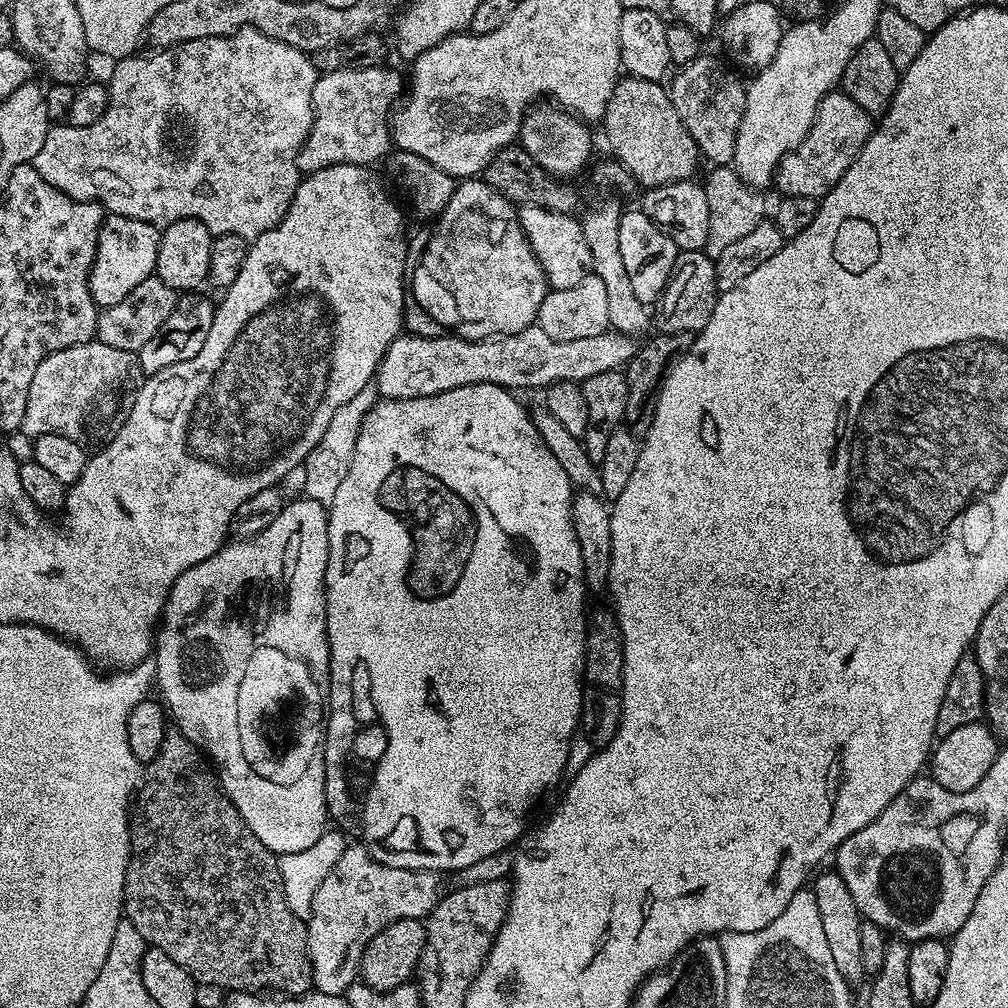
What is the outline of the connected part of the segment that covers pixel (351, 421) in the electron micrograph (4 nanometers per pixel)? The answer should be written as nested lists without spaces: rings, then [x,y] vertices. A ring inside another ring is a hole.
[[[373,379],[362,386],[345,405],[338,407],[333,417],[330,418],[318,445],[314,446],[314,450],[307,455],[303,463],[306,470],[304,493],[307,499],[318,501],[325,506],[332,502],[335,491],[339,489],[339,484],[346,478],[346,473],[350,468],[350,458],[353,457],[354,445],[358,440],[361,424],[365,420],[366,413],[376,404],[379,396],[377,384]]]

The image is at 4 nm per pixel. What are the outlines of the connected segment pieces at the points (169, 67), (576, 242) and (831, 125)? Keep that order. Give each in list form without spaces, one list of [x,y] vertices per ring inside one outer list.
[[[243,28],[243,29],[242,29],[242,30],[238,30],[238,31],[237,31],[237,32],[236,32],[236,33],[234,33],[234,35],[232,35],[232,36],[215,36],[215,37],[214,37],[214,38],[198,38],[198,39],[197,39],[197,40],[195,40],[195,41],[194,41],[194,42],[182,42],[182,43],[181,43],[181,44],[179,44],[179,45],[178,45],[178,46],[174,46],[174,47],[173,47],[173,48],[166,48],[166,49],[163,49],[163,50],[156,50],[156,51],[153,51],[153,52],[152,52],[152,53],[151,53],[151,54],[152,54],[152,55],[153,55],[153,56],[152,56],[152,57],[150,57],[150,58],[149,58],[149,60],[143,60],[143,58],[142,58],[142,57],[140,57],[140,54],[133,54],[133,55],[130,55],[130,56],[126,56],[126,57],[124,57],[124,59],[123,59],[123,60],[117,60],[117,61],[115,61],[115,64],[114,64],[114,67],[116,67],[116,69],[114,69],[114,70],[113,70],[113,72],[112,72],[112,81],[110,81],[110,82],[109,82],[109,81],[107,81],[107,84],[106,84],[106,87],[107,87],[107,89],[108,89],[108,109],[107,109],[107,110],[106,110],[106,114],[102,114],[102,118],[98,118],[98,122],[94,122],[94,126],[78,126],[78,127],[77,127],[77,128],[76,128],[76,127],[75,127],[75,126],[73,126],[73,124],[70,124],[70,123],[67,123],[67,122],[61,122],[61,124],[60,124],[60,125],[58,125],[58,126],[57,126],[57,128],[56,128],[56,125],[55,125],[55,126],[52,126],[52,127],[49,127],[49,130],[48,130],[48,133],[47,133],[47,134],[46,134],[46,142],[42,142],[42,150],[38,150],[38,154],[37,154],[37,155],[36,155],[36,157],[35,157],[35,158],[33,158],[33,160],[31,160],[31,161],[30,161],[30,164],[31,164],[31,167],[36,167],[36,172],[37,172],[37,174],[38,174],[38,175],[40,175],[40,176],[41,176],[41,178],[42,178],[42,179],[44,179],[44,180],[45,180],[45,182],[46,182],[46,183],[48,183],[48,184],[45,184],[45,185],[47,185],[47,187],[48,187],[48,188],[49,188],[49,189],[52,189],[52,190],[55,190],[55,191],[57,191],[57,192],[61,192],[61,193],[62,193],[62,195],[63,195],[63,196],[68,196],[68,197],[70,197],[70,199],[72,199],[72,200],[90,200],[90,201],[93,201],[93,202],[95,202],[95,203],[97,203],[97,204],[99,204],[99,205],[100,205],[100,207],[101,207],[101,208],[103,208],[103,209],[104,209],[104,211],[105,211],[105,213],[108,213],[108,214],[111,214],[111,215],[114,215],[114,216],[125,216],[125,217],[126,217],[126,218],[138,218],[138,219],[139,219],[139,220],[141,220],[141,221],[142,221],[142,222],[150,222],[150,223],[151,223],[151,224],[154,224],[154,225],[156,225],[156,227],[157,227],[157,228],[159,228],[159,229],[161,229],[161,230],[163,230],[163,229],[165,229],[165,228],[167,228],[167,227],[168,227],[168,225],[170,225],[170,224],[173,224],[173,223],[174,223],[174,222],[178,222],[178,221],[179,221],[179,220],[185,220],[185,219],[186,219],[186,218],[194,218],[194,219],[195,219],[195,220],[197,220],[197,221],[198,221],[198,222],[202,222],[202,223],[203,223],[203,224],[204,224],[204,225],[205,225],[205,226],[206,226],[206,227],[208,227],[208,228],[209,228],[209,230],[210,230],[210,231],[212,231],[212,235],[213,235],[213,237],[218,237],[218,236],[225,236],[225,235],[226,235],[226,234],[234,234],[234,235],[235,235],[235,236],[240,236],[240,237],[242,237],[242,238],[243,238],[243,240],[246,240],[246,241],[249,241],[249,242],[251,242],[251,241],[254,241],[254,240],[256,240],[256,239],[258,239],[258,237],[260,237],[260,236],[261,236],[261,235],[262,235],[262,234],[266,234],[266,230],[270,230],[270,229],[271,229],[271,228],[273,228],[273,227],[274,227],[274,226],[278,226],[278,222],[282,222],[282,218],[283,218],[283,217],[284,217],[284,215],[285,215],[285,214],[286,214],[286,210],[287,210],[287,209],[288,209],[288,207],[289,207],[289,206],[290,206],[290,202],[291,202],[291,201],[292,201],[292,199],[293,199],[293,198],[294,198],[294,194],[295,194],[295,193],[296,193],[296,191],[297,191],[297,190],[298,190],[298,186],[299,186],[299,185],[300,185],[300,182],[301,182],[301,179],[302,179],[302,173],[301,173],[301,172],[300,172],[300,170],[299,170],[299,168],[298,168],[298,162],[297,162],[297,161],[296,161],[296,159],[297,159],[297,158],[298,158],[298,154],[299,154],[299,153],[300,153],[300,148],[301,148],[301,146],[302,146],[302,145],[304,145],[304,143],[305,143],[305,142],[306,142],[306,138],[307,138],[307,137],[308,137],[308,135],[309,135],[309,134],[310,134],[310,130],[311,130],[311,129],[312,129],[312,119],[313,119],[313,118],[314,118],[314,110],[313,110],[313,109],[312,109],[312,95],[313,95],[313,94],[314,94],[314,86],[315,86],[315,85],[316,85],[316,78],[317,78],[317,75],[318,75],[318,69],[316,69],[316,68],[315,68],[315,66],[314,66],[314,65],[312,65],[312,60],[313,60],[313,57],[312,57],[312,56],[311,56],[311,55],[309,55],[309,53],[307,53],[307,52],[303,52],[303,51],[302,51],[302,50],[298,50],[298,49],[297,49],[297,48],[295,48],[295,47],[294,47],[294,46],[286,46],[286,42],[278,42],[278,41],[277,41],[277,40],[275,40],[275,39],[274,39],[274,38],[270,38],[270,37],[269,37],[269,36],[267,36],[267,35],[266,35],[266,34],[262,34],[262,33],[261,33],[261,32],[259,32],[259,31],[258,31],[258,29],[257,29],[257,28]]]
[[[539,203],[525,204],[519,212],[520,229],[530,242],[534,258],[538,258],[542,266],[544,276],[548,279],[549,289],[570,290],[570,286],[578,286],[582,278],[590,275],[592,272],[590,246],[586,246],[583,223],[575,215],[566,212],[551,212],[540,207]]]
[[[843,90],[828,92],[820,103],[818,114],[804,141],[790,154],[786,154],[786,158],[782,158],[776,167],[774,188],[780,191],[781,197],[824,197],[856,161],[856,156],[873,131],[873,117],[862,110],[854,98],[847,96]]]

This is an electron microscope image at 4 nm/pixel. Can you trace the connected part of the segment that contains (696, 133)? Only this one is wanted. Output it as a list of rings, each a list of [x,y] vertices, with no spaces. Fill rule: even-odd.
[[[701,54],[697,60],[679,69],[675,73],[677,76],[671,77],[673,80],[672,84],[670,83],[670,95],[674,102],[674,110],[678,110],[678,118],[682,118],[690,138],[694,138],[701,157],[707,163],[709,160],[709,165],[712,166],[731,165],[734,158],[734,146],[738,142],[738,126],[742,126],[742,114],[746,110],[745,81],[740,81],[734,74],[736,72],[731,67],[728,68],[724,68],[722,61],[715,60],[708,54]]]

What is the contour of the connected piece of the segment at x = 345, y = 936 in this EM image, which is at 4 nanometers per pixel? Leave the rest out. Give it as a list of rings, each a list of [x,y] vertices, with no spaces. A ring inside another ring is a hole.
[[[349,843],[345,847],[335,870],[326,876],[322,886],[318,886],[314,894],[312,913],[306,921],[312,983],[315,991],[331,996],[344,996],[348,987],[357,983],[364,947],[368,945],[370,938],[374,938],[374,934],[378,934],[387,924],[393,924],[396,920],[420,920],[431,916],[442,895],[441,873],[415,872],[409,868],[391,868],[385,864],[377,864],[363,843],[355,843]]]

